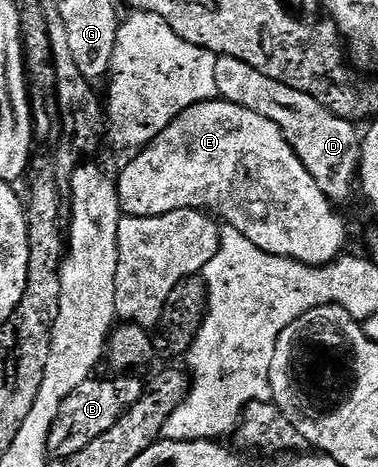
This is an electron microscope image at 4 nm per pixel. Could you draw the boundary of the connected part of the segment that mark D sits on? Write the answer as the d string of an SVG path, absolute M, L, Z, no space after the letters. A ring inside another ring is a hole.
M219 57L212 69L214 90L221 101L243 106L272 120L330 201L341 204L349 200L360 178L360 130L358 134L359 127L355 123L336 116L312 100L312 96L272 80L264 76L264 72L256 72L256 68L244 64L244 60Z

